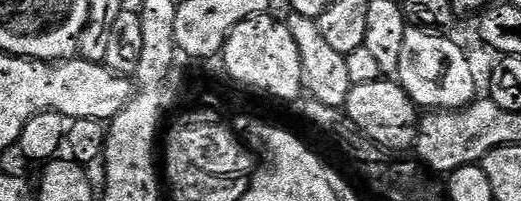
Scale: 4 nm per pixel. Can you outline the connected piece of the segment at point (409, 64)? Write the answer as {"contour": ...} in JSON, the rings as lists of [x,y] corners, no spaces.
{"contour":[[[408,26],[405,45],[401,45],[401,65],[397,82],[420,109],[459,111],[475,102],[475,71],[454,38],[434,35],[419,27]]]}

